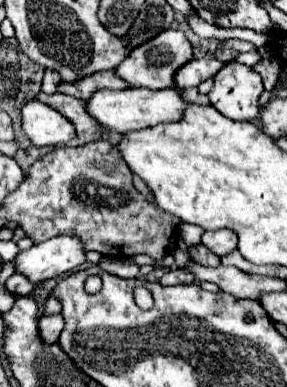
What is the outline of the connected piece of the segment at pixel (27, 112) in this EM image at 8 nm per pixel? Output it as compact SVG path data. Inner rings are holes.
M31 99L21 109L21 127L37 147L67 145L75 137L71 121L37 99Z

